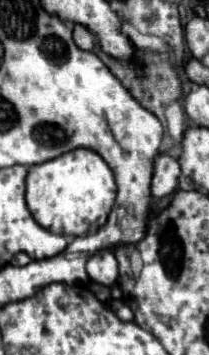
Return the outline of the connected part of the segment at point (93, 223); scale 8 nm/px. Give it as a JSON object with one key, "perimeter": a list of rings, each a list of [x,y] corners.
{"perimeter":[[[75,149],[57,159],[31,165],[27,173],[25,201],[33,219],[57,235],[95,233],[107,223],[115,203],[115,179],[109,165],[91,149]]]}

